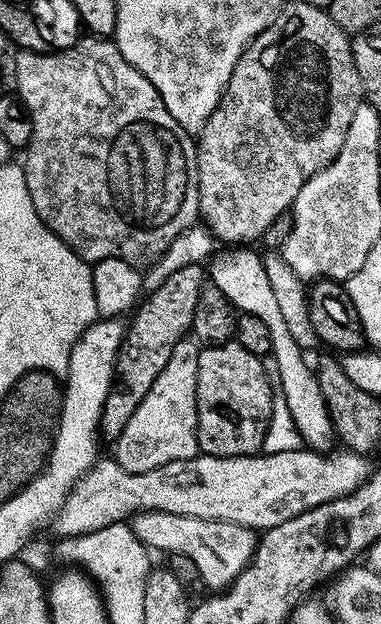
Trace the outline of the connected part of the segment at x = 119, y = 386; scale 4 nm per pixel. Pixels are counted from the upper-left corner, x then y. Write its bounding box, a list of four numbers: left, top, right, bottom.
[99,264,204,442]

